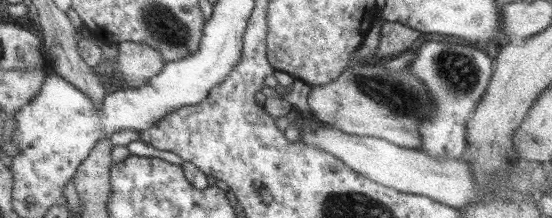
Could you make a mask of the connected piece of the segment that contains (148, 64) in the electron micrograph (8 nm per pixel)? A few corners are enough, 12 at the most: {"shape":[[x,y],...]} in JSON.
{"shape":[[119,42],[124,87],[146,85],[166,63],[143,43]]}

